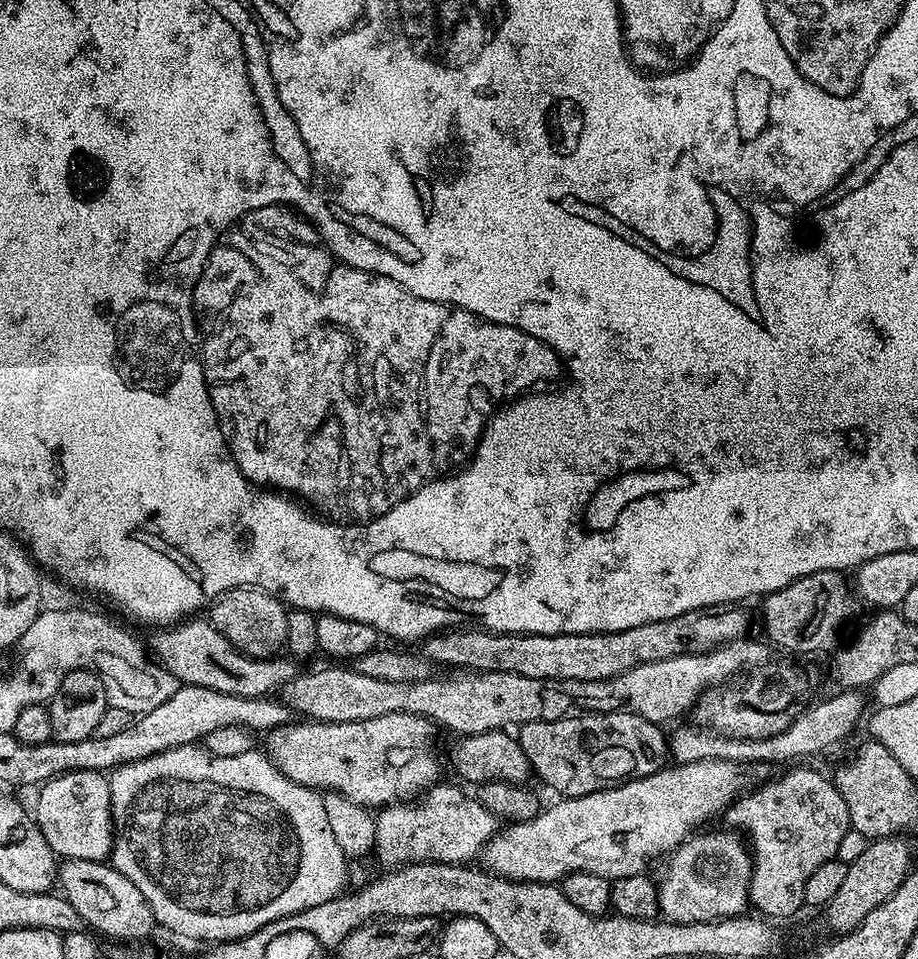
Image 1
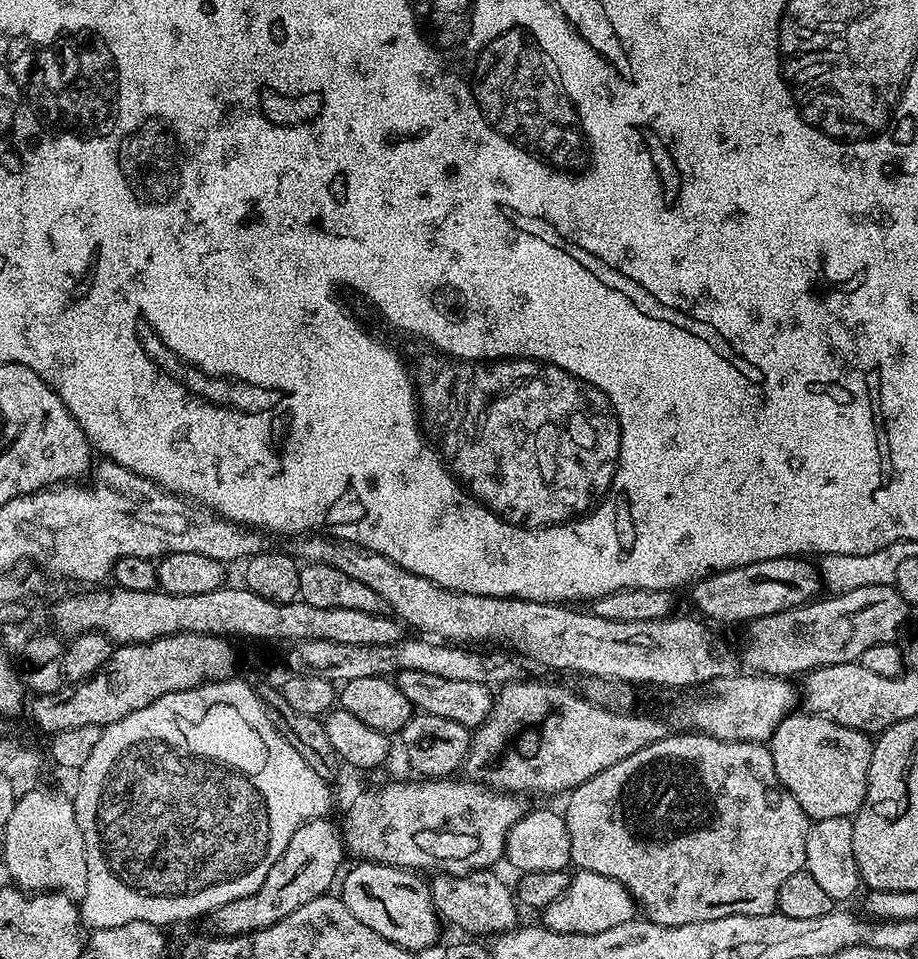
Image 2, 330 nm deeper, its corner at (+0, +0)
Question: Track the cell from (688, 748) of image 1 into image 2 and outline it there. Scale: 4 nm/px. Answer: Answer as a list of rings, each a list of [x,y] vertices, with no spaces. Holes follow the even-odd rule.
[[[411,778],[412,780],[400,780],[397,784],[384,784],[381,788],[372,788],[369,792],[364,792],[361,796],[356,796],[352,800],[352,805],[348,808],[348,813],[344,816],[342,823],[342,835],[344,837],[344,847],[349,853],[356,855],[357,861],[372,860],[375,864],[389,864],[395,868],[407,868],[409,870],[424,870],[420,868],[436,867],[445,876],[465,876],[471,872],[483,872],[491,869],[492,864],[502,860],[504,856],[504,843],[508,837],[508,831],[523,818],[526,805],[523,804],[519,795],[511,792],[502,792],[481,784],[471,778],[456,780],[460,778]]]

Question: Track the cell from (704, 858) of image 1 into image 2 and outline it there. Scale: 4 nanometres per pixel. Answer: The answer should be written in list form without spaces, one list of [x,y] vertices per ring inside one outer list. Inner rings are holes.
[[[580,870],[573,875],[570,890],[562,894],[558,902],[550,902],[550,906],[543,909],[542,916],[544,927],[555,932],[598,934],[602,930],[610,930],[610,926],[622,926],[622,922],[637,919],[638,905],[622,882],[606,878],[606,874]]]

